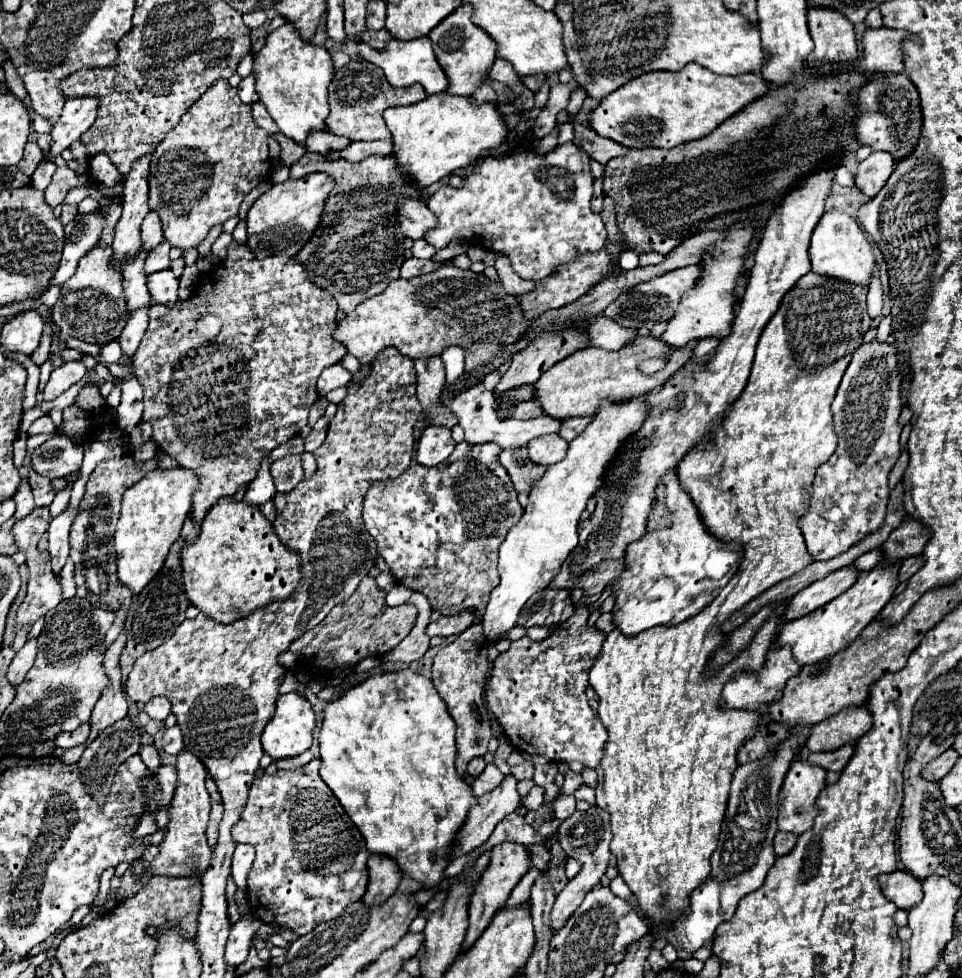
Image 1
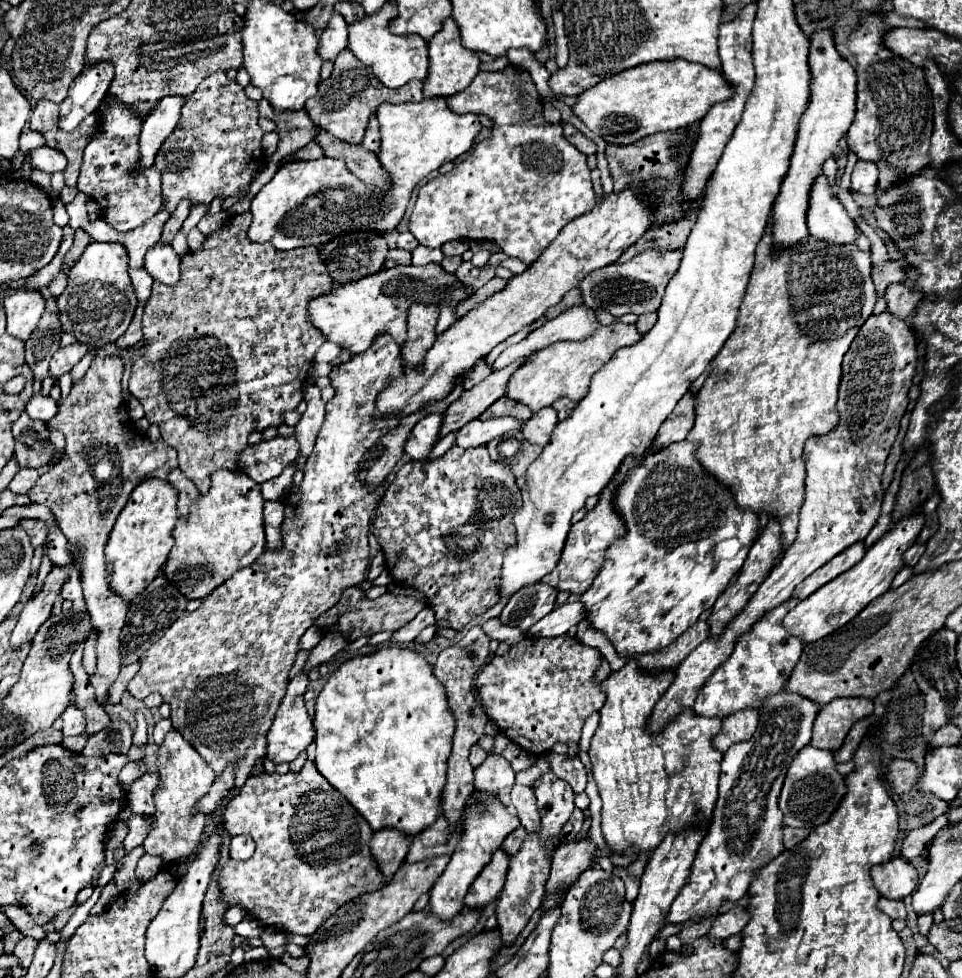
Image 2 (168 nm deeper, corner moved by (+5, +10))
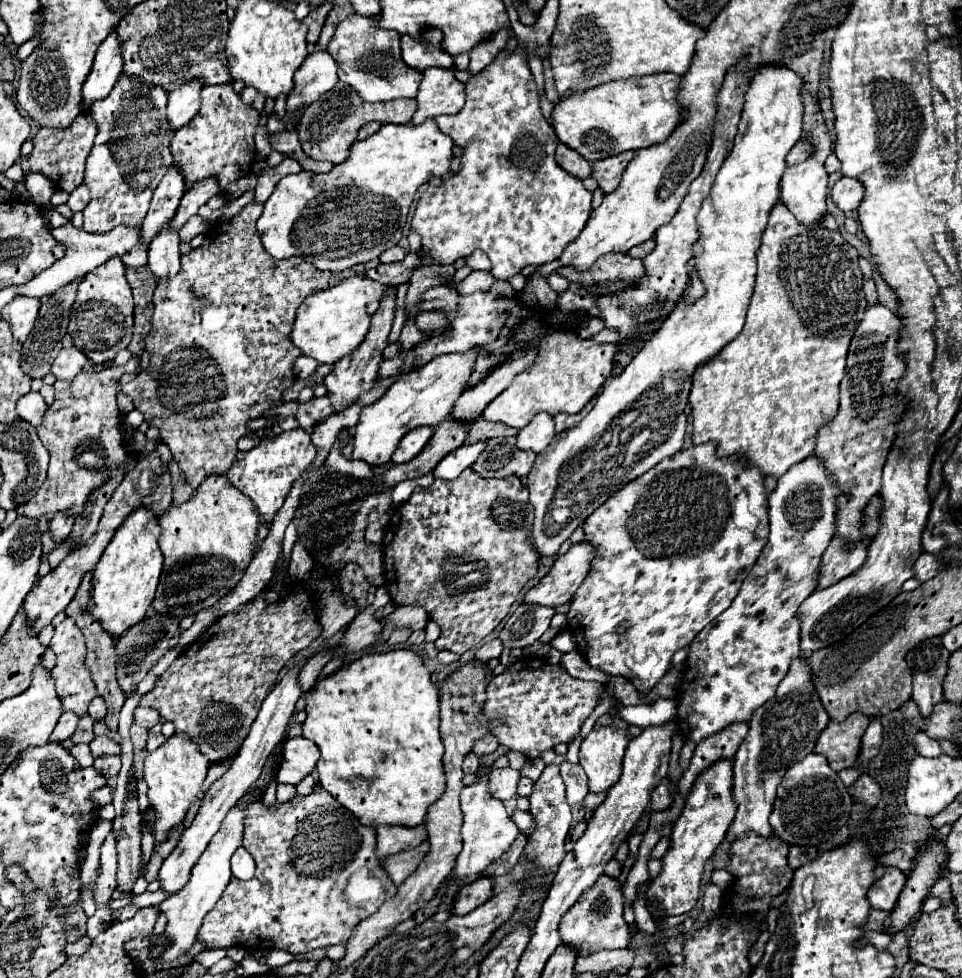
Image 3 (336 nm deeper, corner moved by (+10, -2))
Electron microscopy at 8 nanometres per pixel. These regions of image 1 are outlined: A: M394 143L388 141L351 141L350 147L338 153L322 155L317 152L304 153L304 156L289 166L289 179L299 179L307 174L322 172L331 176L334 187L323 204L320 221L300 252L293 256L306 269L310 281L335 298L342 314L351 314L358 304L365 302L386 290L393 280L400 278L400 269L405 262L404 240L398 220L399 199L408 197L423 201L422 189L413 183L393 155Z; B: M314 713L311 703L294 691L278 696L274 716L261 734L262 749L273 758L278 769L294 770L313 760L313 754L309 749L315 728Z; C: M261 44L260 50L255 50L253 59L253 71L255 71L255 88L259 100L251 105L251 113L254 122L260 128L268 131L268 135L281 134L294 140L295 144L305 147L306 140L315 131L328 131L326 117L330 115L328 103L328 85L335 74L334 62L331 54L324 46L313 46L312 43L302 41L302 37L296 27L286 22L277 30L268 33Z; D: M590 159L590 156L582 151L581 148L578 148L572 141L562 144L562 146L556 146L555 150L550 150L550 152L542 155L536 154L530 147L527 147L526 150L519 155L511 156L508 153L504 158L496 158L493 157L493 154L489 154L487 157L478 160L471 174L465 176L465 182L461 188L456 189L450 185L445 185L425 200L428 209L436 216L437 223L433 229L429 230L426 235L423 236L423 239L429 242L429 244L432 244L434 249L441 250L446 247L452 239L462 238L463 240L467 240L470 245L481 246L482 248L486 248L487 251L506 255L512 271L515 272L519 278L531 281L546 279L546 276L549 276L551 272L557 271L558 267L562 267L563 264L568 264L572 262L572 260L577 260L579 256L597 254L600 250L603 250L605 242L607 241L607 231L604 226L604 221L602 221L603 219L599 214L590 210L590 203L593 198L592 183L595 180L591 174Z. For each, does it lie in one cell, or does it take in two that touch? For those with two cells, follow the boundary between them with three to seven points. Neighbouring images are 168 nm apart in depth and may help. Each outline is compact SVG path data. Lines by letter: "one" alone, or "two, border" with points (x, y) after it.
A: two, border (326, 155), (344, 157), (351, 160), (360, 160), (372, 154), (392, 155)
B: two, border (308, 749), (291, 757), (274, 760)
C: two, border (259, 99), (269, 115), (279, 131)
D: one

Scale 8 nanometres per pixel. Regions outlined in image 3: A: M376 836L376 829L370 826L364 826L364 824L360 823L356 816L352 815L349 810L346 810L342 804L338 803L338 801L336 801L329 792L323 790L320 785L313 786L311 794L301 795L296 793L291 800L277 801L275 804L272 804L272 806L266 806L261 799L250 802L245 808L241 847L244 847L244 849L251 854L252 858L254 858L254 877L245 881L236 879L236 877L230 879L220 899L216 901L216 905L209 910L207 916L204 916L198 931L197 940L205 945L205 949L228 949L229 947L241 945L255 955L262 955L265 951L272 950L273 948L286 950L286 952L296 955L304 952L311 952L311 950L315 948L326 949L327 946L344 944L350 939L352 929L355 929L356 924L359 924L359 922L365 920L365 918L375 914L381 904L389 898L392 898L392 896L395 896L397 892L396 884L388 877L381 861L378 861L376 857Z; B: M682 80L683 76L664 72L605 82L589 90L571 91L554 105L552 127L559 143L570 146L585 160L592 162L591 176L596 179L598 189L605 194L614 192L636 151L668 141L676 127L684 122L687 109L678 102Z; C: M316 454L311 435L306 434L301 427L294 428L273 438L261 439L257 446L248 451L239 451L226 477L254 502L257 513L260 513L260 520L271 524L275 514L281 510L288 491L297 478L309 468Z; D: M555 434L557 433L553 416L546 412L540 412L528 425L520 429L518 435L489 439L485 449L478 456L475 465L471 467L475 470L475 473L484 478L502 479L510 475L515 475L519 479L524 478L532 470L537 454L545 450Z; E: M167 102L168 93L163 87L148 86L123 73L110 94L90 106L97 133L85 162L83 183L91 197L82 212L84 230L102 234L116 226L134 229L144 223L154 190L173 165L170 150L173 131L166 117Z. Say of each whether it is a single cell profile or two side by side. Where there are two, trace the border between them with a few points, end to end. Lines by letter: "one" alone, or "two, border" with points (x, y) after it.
A: one
B: two, border (635, 151), (627, 150), (592, 162)
C: one
D: two, border (515, 436), (515, 443), (521, 449), (533, 451), (536, 454)
E: one

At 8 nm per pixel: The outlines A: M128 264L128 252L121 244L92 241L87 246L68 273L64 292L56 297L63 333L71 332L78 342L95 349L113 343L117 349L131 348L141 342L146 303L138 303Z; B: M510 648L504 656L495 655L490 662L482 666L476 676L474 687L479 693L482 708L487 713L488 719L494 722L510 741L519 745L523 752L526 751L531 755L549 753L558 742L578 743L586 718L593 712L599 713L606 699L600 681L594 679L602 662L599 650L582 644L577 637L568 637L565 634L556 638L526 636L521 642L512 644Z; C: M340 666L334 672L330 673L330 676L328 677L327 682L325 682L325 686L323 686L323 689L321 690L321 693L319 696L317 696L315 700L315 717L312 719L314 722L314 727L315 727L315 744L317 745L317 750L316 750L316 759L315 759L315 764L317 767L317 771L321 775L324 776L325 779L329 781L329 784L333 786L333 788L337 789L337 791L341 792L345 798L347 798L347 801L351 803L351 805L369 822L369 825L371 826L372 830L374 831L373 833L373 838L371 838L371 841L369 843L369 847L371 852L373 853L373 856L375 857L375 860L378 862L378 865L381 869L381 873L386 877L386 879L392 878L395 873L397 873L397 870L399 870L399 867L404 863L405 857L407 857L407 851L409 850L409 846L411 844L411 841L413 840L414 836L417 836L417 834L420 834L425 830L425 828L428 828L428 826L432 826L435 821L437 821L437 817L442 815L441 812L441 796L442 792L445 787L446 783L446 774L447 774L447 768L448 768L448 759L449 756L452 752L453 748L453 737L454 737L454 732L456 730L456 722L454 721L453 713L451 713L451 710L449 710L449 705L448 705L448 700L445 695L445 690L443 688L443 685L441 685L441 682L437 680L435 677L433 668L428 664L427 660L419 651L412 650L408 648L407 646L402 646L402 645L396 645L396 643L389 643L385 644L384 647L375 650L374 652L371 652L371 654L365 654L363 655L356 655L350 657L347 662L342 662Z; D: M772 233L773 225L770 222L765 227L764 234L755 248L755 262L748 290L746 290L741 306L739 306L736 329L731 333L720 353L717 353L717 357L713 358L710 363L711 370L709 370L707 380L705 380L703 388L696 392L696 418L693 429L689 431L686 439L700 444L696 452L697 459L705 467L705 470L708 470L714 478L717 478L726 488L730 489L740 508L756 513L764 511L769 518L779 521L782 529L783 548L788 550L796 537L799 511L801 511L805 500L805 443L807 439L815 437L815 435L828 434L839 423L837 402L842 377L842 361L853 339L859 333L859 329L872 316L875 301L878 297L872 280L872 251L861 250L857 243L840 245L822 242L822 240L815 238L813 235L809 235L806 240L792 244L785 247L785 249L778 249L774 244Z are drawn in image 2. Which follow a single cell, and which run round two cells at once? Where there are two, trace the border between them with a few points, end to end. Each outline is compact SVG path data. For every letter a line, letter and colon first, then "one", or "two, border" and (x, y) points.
A: two, border (138, 303), (125, 331), (113, 342)
B: one
C: two, border (374, 831), (381, 827), (392, 827), (412, 837)
D: one

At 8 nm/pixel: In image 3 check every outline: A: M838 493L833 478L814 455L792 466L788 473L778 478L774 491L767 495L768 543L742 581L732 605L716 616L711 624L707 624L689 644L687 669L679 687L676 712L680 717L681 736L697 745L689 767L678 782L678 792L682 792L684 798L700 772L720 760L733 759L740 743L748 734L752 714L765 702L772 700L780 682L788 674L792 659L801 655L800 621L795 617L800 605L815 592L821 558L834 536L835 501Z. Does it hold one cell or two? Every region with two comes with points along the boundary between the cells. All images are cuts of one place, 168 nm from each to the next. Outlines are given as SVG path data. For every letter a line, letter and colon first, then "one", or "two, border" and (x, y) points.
A: two, border (748, 722), (733, 721), (717, 733), (712, 733), (697, 743)

